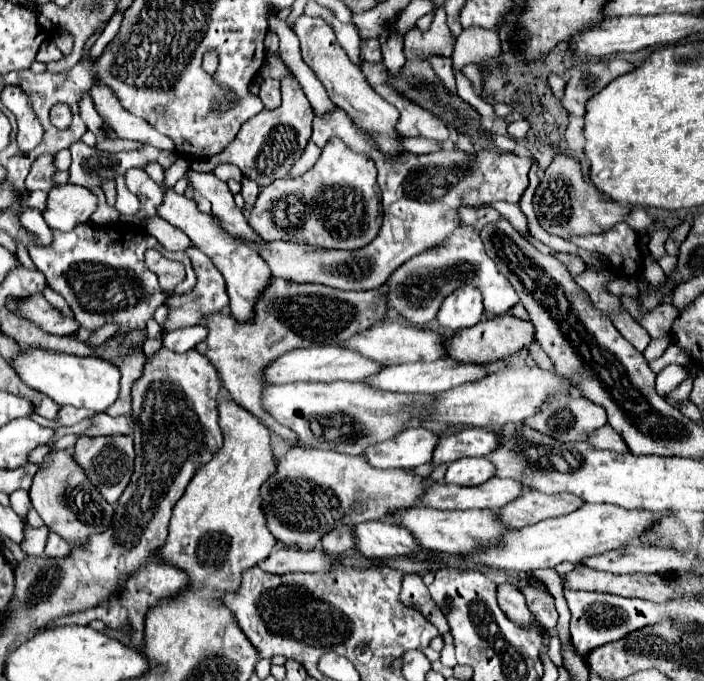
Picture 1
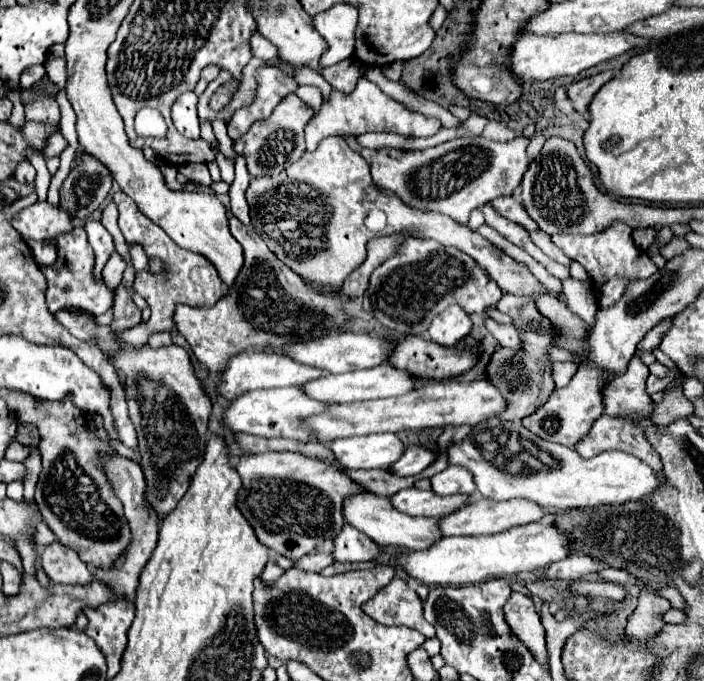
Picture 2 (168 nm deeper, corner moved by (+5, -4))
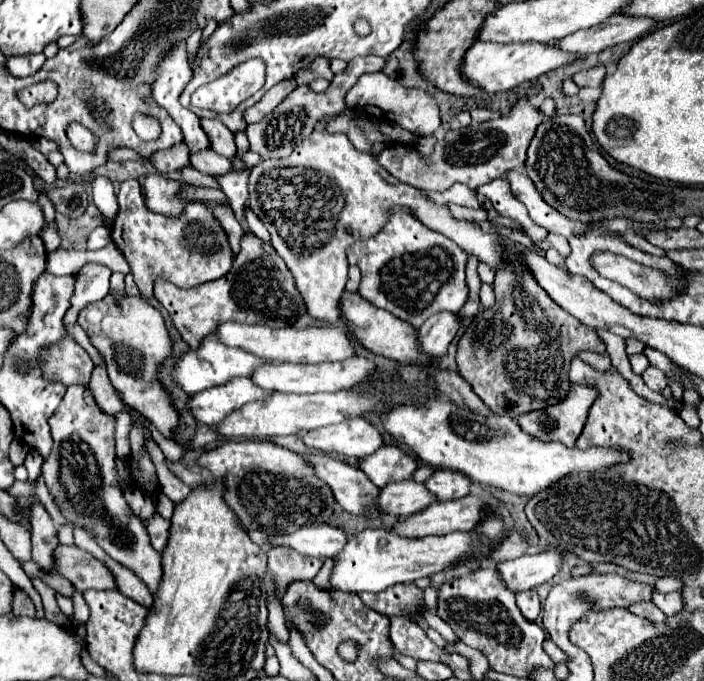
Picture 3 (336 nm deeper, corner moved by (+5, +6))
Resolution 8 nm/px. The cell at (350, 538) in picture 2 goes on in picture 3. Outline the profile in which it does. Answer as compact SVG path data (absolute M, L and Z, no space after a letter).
M308 526L292 534L272 536L268 538L268 544L292 548L302 556L314 556L324 560L340 552L340 548L344 548L346 534L340 528L332 528L332 526Z

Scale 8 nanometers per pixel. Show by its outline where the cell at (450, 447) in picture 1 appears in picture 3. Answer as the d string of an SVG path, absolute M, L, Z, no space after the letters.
M382 446L372 456L360 458L358 466L378 488L382 488L388 482L410 480L416 470L416 460L398 446Z

